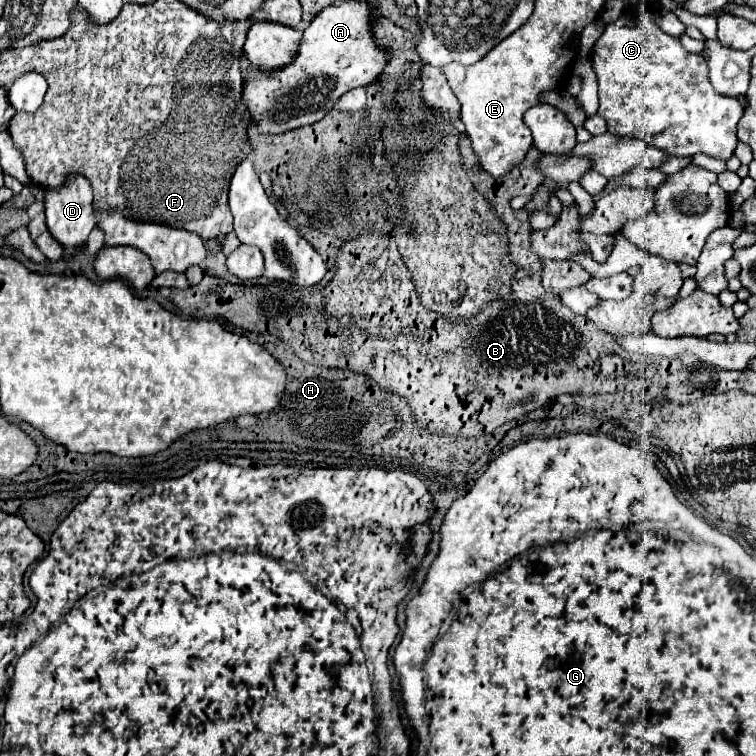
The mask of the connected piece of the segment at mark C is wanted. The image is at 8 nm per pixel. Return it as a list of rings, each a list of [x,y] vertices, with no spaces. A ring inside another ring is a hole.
[[[627,10],[617,22],[605,26],[605,32],[591,50],[591,64],[599,80],[599,110],[597,114],[607,120],[607,132],[615,136],[629,136],[645,140],[647,144],[673,156],[707,154],[711,158],[727,160],[737,146],[737,122],[743,108],[737,98],[721,96],[711,88],[703,56],[687,52],[677,38],[665,34],[655,22],[651,12],[633,14]]]

